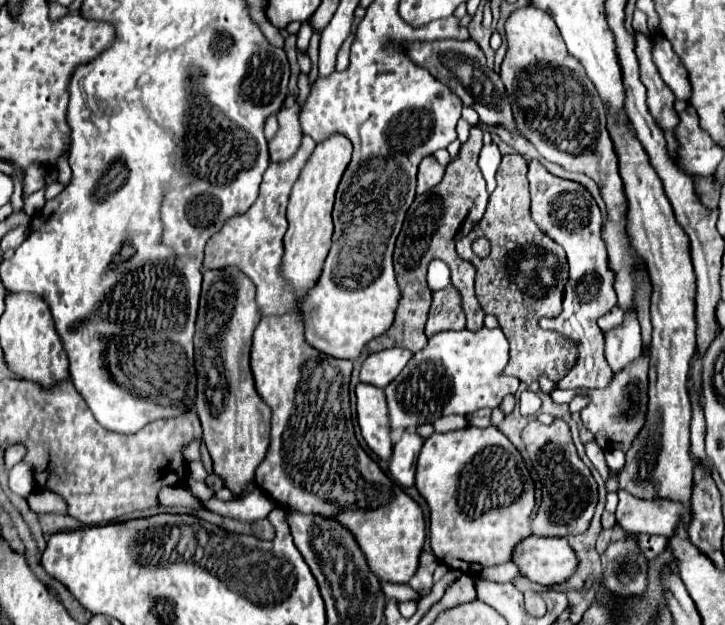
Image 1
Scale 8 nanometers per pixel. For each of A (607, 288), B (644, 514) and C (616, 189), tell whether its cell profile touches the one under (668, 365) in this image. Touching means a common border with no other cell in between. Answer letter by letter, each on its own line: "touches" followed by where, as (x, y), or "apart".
A: apart
B: touches (655, 498)
C: touches (623, 190)

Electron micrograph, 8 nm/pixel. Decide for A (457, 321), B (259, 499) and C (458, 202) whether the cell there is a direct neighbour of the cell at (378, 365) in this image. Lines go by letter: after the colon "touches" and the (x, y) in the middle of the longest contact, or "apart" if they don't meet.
A: apart
B: apart
C: touches (405, 348)

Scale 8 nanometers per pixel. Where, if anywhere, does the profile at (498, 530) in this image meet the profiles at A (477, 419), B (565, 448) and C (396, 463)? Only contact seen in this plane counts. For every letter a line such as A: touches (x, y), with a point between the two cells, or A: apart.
A: touches (478, 427)
B: touches (529, 526)
C: touches (416, 462)

